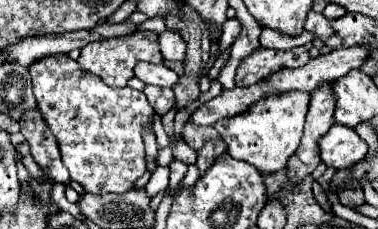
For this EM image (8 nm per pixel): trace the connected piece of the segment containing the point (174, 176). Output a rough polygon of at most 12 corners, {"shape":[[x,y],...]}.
{"shape":[[174,159],[170,165],[168,193],[176,191],[188,165]]}

